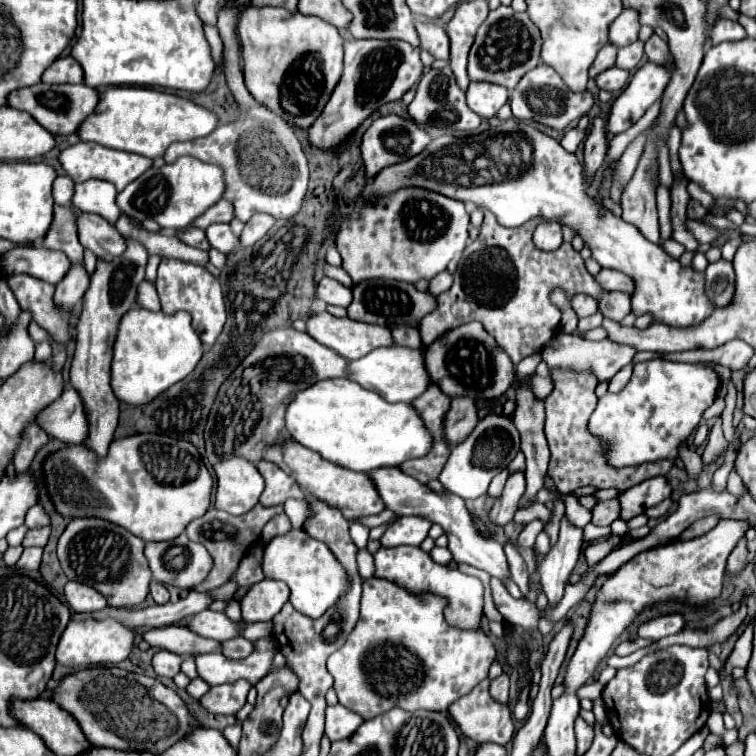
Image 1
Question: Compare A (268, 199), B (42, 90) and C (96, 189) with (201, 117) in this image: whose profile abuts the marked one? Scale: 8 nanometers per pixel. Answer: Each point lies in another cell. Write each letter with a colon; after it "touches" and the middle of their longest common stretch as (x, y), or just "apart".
A: touches (183, 141)
B: touches (91, 113)
C: apart

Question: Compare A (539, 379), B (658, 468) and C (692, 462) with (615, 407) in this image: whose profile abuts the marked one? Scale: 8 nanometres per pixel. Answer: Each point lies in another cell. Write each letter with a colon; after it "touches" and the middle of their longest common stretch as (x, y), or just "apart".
A: apart
B: touches (605, 448)
C: touches (677, 448)

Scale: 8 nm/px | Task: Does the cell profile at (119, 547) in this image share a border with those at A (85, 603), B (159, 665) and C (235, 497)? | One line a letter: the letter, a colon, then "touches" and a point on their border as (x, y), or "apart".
A: touches (92, 587)
B: apart
C: apart

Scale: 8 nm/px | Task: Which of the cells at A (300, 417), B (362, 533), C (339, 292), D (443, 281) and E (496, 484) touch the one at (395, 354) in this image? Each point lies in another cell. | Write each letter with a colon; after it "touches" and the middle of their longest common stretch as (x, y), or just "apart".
A: touches (377, 392)
B: apart
C: apart
D: apart
E: apart

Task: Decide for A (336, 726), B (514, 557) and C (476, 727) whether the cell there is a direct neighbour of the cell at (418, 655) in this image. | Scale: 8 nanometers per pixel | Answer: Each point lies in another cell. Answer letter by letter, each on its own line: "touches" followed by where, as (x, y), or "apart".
A: touches (351, 710)
B: apart
C: touches (466, 693)

